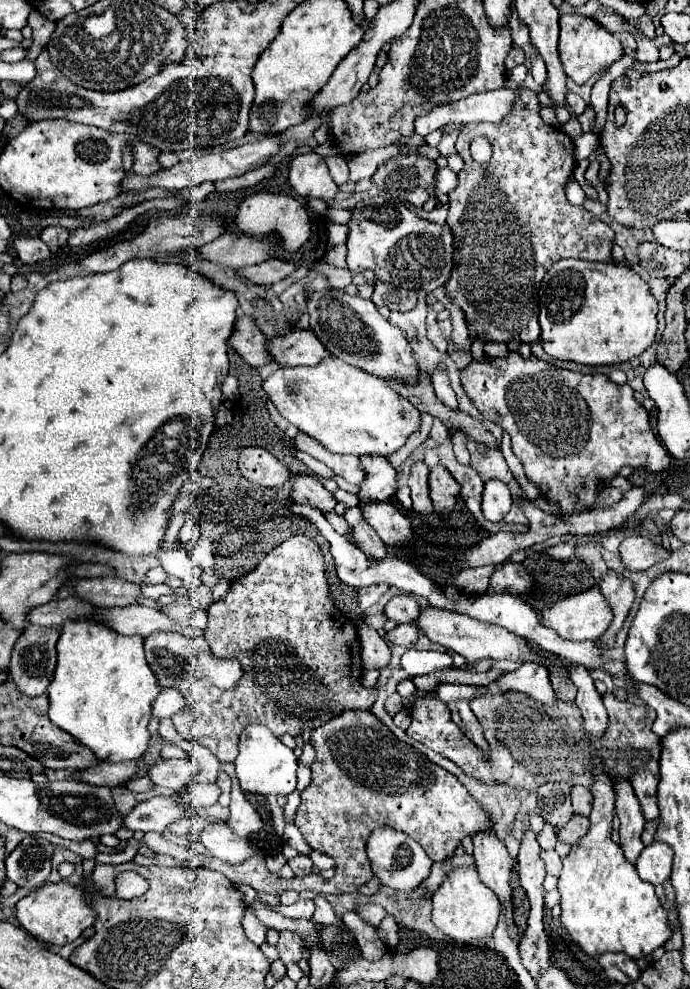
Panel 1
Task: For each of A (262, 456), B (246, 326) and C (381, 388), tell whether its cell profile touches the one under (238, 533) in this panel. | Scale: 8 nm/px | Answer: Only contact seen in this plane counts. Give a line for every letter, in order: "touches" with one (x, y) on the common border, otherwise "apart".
A: touches (269, 452)
B: touches (241, 357)
C: touches (265, 390)

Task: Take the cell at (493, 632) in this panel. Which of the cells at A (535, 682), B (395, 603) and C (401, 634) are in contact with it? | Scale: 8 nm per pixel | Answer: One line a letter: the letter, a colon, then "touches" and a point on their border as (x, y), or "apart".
A: touches (535, 661)
B: touches (416, 614)
C: touches (415, 626)

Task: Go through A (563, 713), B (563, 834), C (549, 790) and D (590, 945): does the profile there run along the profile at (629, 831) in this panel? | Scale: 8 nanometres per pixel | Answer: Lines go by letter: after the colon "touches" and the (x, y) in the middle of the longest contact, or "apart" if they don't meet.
A: touches (634, 794)
B: apart
C: apart
D: touches (624, 856)

